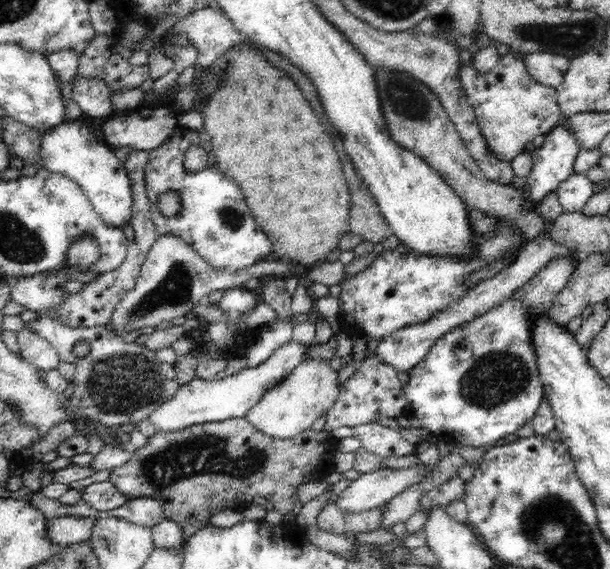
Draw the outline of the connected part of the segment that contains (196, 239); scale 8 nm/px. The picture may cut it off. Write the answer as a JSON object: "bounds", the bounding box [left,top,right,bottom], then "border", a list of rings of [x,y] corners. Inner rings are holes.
{"bounds":[146,127,273,271],"border":[[[179,127],[177,128],[176,132],[160,147],[156,150],[150,152],[150,160],[149,163],[146,165],[146,191],[149,197],[149,204],[150,204],[150,211],[152,212],[152,221],[155,225],[156,232],[159,236],[177,236],[181,238],[186,244],[189,244],[195,253],[199,255],[199,257],[204,258],[212,267],[217,269],[225,269],[227,271],[238,271],[252,264],[258,263],[259,261],[268,260],[271,258],[273,252],[273,245],[271,245],[271,241],[269,241],[269,237],[263,233],[260,226],[257,226],[257,221],[253,216],[251,216],[251,211],[245,202],[242,190],[240,187],[223,171],[218,168],[217,165],[217,158],[214,153],[213,144],[211,144],[209,140],[210,136],[207,135],[207,132],[197,132],[194,129],[188,129]],[[190,146],[199,146],[203,148],[208,155],[208,162],[207,166],[205,166],[205,170],[199,170],[199,172],[188,172],[184,168],[184,156],[185,152],[190,148]]]}

